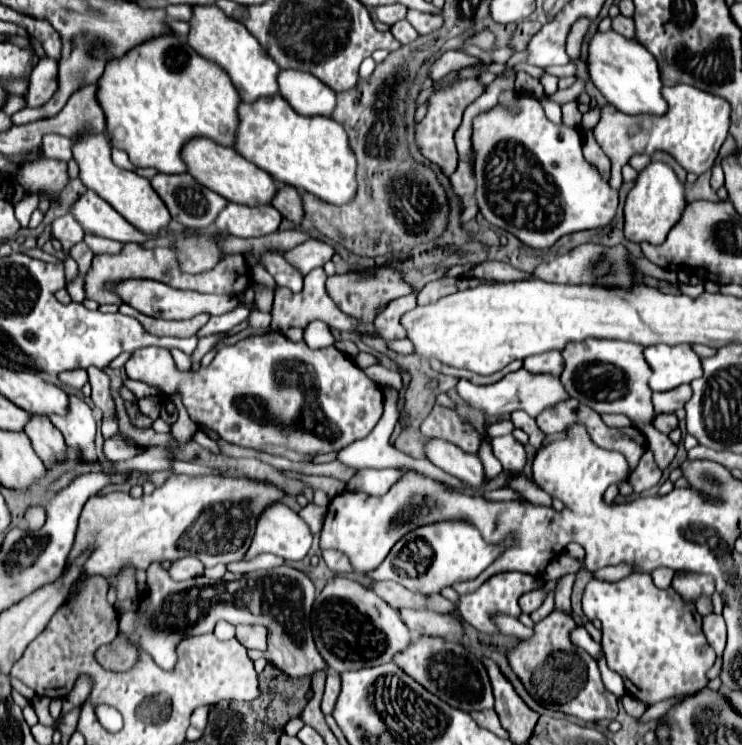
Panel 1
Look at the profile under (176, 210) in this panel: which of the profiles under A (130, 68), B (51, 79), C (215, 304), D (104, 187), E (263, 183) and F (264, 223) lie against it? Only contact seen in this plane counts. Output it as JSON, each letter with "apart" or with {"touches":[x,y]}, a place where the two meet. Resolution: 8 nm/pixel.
{"A":{"touches":[172,173]},"B":"apart","C":"apart","D":{"touches":[160,198]},"E":{"touches":[207,187]},"F":{"touches":[218,215]}}

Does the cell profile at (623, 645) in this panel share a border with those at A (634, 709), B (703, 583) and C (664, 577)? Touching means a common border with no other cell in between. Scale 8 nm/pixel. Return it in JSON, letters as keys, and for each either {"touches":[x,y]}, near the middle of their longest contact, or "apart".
{"A":{"touches":[637,698]},"B":{"touches":[681,595]},"C":{"touches":[656,584]}}

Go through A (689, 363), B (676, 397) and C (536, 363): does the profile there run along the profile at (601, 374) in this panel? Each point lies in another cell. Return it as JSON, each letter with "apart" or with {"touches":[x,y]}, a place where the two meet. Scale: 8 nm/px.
{"A":{"touches":[650,369]},"B":{"touches":[652,402]},"C":{"touches":[564,362]}}

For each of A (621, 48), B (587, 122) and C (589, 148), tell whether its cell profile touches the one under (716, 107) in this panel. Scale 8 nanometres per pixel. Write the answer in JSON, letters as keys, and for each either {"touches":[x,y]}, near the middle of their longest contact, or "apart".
{"A":{"touches":[643,114]},"B":{"touches":[599,118]},"C":{"touches":[604,152]}}

